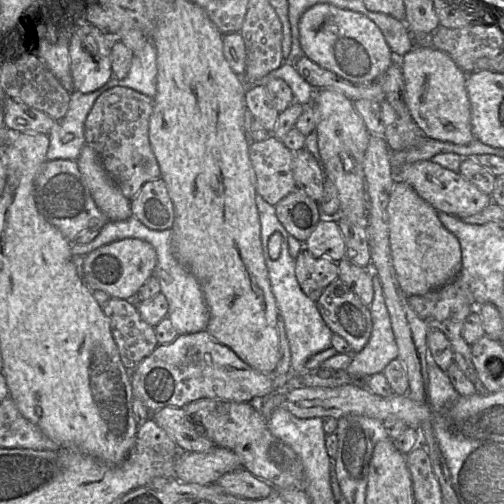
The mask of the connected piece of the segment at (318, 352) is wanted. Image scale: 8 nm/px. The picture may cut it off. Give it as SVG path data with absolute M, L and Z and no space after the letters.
M283 238L282 247L276 262L269 256L272 280L271 289L274 294L279 317L284 321L291 353L291 371L293 374L306 373L306 368L313 370L322 362L338 352L331 346L332 331L323 320L316 302L311 300L301 289L295 275L295 261L289 253L288 241Z

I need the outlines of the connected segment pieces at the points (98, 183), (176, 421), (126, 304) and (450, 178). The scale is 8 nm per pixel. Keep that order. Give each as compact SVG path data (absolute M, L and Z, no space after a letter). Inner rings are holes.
M88 144L83 146L77 159L77 164L85 183L90 190L93 200L98 208L107 215L109 221L121 221L132 216L131 200L123 195L118 185L103 167L96 151Z
M164 407L150 416L179 447L179 451L204 452L215 446L198 433L182 407Z
M111 297L102 308L110 319L121 361L132 371L158 346L155 328L141 318L135 300Z
M422 160L395 167L393 173L395 181L409 184L419 197L430 204L437 212L445 212L458 218L464 218L481 212L492 202L490 195L480 191L459 171L451 171L431 160Z

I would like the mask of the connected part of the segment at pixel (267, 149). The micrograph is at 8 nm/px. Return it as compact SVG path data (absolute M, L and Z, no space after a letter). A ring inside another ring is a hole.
M273 134L263 141L251 141L249 145L249 157L256 175L256 194L275 206L296 188L293 151Z

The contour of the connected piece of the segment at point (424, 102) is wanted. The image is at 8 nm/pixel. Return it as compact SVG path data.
M413 46L400 58L406 103L413 121L432 139L466 145L475 138L472 133L470 101L466 91L466 73L444 51L434 47Z

